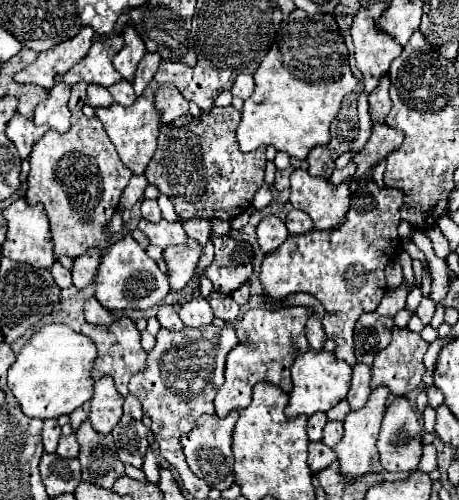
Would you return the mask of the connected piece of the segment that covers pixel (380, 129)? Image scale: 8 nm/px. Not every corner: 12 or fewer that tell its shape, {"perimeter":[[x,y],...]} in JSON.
{"perimeter":[[380,122],[354,156],[356,180],[370,180],[370,168],[396,150],[404,132]]}

